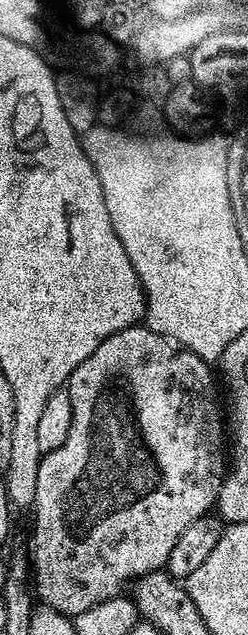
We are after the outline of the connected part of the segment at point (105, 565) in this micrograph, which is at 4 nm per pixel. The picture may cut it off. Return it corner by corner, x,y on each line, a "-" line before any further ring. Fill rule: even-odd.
139,324
116,332
84,360
72,372
68,389
72,396
72,428
68,428
68,440
60,444
52,452
43,454
42,463
38,465
36,476
36,496
32,507
34,514
34,554
32,553
32,586
42,597
41,601
56,612
67,616
77,616
80,612
88,612
98,602
109,598
119,597
122,590
138,581
146,574
163,569
166,561
172,556
172,548
176,540
184,533
188,524
196,524
200,516
211,513
218,501
218,493
222,487
222,479
228,469
228,446
222,443
222,426
224,430
224,410
218,407
220,386
216,381
216,374
212,371
211,363
196,356
177,342
171,342
164,334
156,333
153,328

